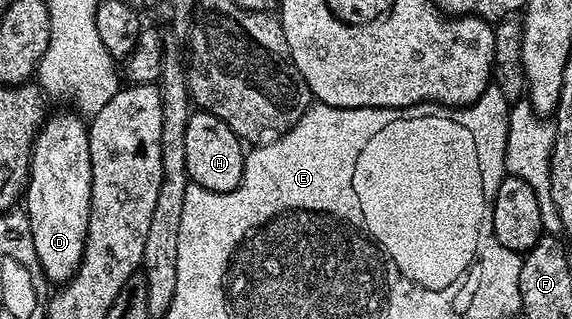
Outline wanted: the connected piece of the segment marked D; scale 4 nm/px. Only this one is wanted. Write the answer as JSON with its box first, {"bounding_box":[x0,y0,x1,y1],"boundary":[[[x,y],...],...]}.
{"bounding_box":[23,112,91,284],"boundary":[[[70,112],[70,114],[50,113],[46,117],[40,132],[37,133],[37,138],[33,141],[33,156],[29,159],[29,185],[25,187],[23,209],[31,220],[31,240],[35,240],[35,256],[39,256],[39,264],[43,268],[46,279],[50,283],[57,282],[56,284],[68,282],[83,260],[85,241],[87,240],[87,224],[91,216],[91,152],[89,151],[89,127],[84,117],[75,112]]]}

